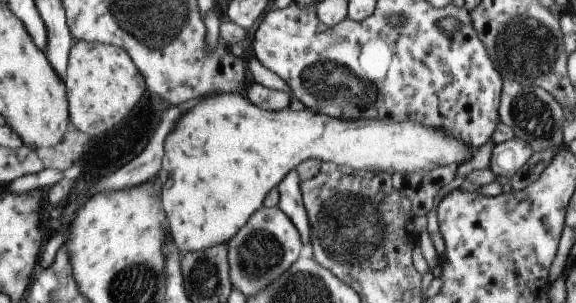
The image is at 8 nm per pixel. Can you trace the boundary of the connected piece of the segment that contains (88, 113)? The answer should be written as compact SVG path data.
M81 39L72 46L63 84L66 86L69 122L88 137L115 128L140 102L146 90L144 78L126 50Z

